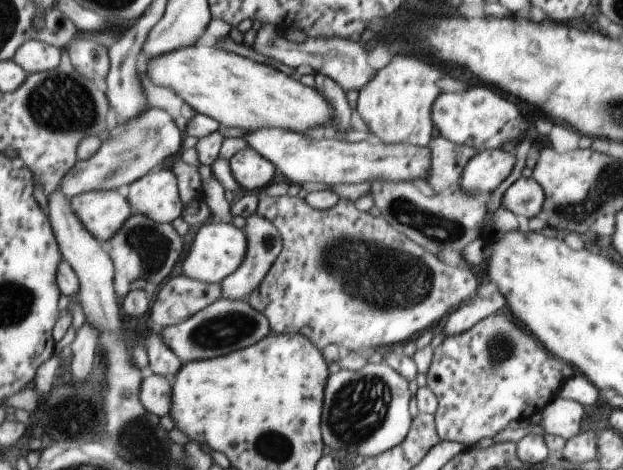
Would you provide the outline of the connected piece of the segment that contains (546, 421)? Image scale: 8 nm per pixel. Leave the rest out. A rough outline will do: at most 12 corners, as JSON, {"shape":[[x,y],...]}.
{"shape":[[557,395],[541,409],[544,434],[571,439],[584,405]]}

